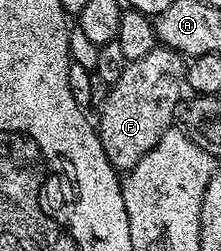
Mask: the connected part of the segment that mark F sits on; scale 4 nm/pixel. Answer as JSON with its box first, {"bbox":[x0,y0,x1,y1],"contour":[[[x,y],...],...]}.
{"bbox":[98,44,188,171],"contour":[[[157,44],[150,55],[127,62],[117,81],[107,86],[108,94],[100,105],[98,132],[102,151],[106,151],[106,159],[117,171],[136,166],[156,146],[158,139],[173,128],[186,93],[187,76],[188,61],[184,54]]]}

